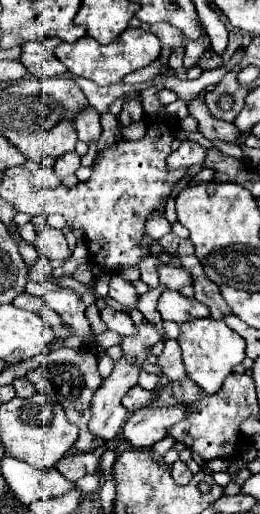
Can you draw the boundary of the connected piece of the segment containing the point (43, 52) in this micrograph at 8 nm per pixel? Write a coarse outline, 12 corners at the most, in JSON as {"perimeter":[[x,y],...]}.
{"perimeter":[[56,38],[22,44],[20,62],[36,78],[68,72],[54,56]]}

